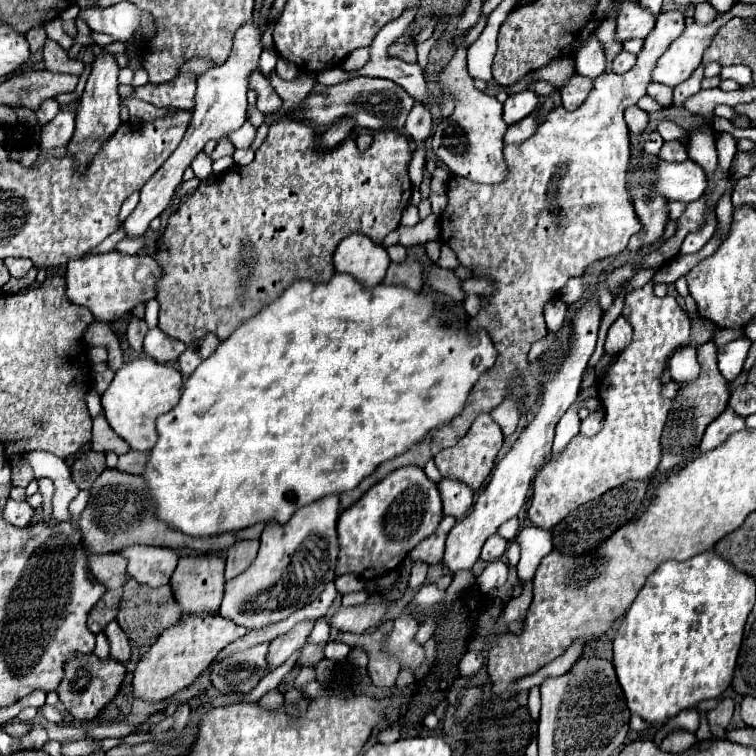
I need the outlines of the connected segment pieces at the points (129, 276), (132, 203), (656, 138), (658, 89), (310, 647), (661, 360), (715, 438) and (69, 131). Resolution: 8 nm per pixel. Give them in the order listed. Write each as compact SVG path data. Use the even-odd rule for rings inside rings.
M120 251L84 255L68 263L66 295L72 303L88 307L96 321L110 323L124 313L130 313L136 303L154 299L160 277L162 267L152 255L126 255Z
M140 191L134 193L132 197L128 197L128 199L124 201L124 205L122 205L122 209L120 209L120 221L124 221L124 219L134 211L134 207L138 205L138 201L140 201Z
M656 132L649 134L649 138L645 141L643 149L651 155L658 155L659 151L664 143L664 140Z
M650 83L650 93L652 99L656 99L662 107L670 107L672 105L672 89L668 89L666 85L660 83Z
M306 643L300 649L298 661L296 661L296 669L316 667L324 659L324 647L326 647L326 643Z
M654 283L628 293L624 311L626 311L628 323L634 329L634 337L632 337L630 345L616 355L616 361L606 369L606 373L596 383L598 397L604 407L604 427L594 437L576 435L558 459L548 461L540 469L540 473L534 479L534 495L532 495L532 505L528 511L528 515L536 527L552 529L578 505L592 501L594 497L600 497L608 489L618 487L628 479L646 479L660 463L660 435L662 435L662 427L666 423L668 411L672 409L672 399L666 399L662 395L660 377L662 377L672 353L690 345L690 317L678 305L678 301L674 297L670 297L670 295L656 297Z
M728 407L720 417L716 417L716 419L708 425L708 429L706 429L706 433L704 433L704 439L702 439L702 443L700 443L700 449L702 449L702 451L710 451L710 449L718 447L722 441L726 441L728 435L732 435L732 433L744 429L744 427L746 427L746 419L740 417L736 411L732 411L732 409Z
M60 109L60 113L42 127L42 139L40 147L50 149L50 147L62 147L66 141L73 136L75 130L76 114L72 109Z

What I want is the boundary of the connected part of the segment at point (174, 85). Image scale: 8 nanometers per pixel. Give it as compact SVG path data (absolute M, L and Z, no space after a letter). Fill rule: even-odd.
M178 75L168 83L146 83L134 91L132 97L144 99L156 107L192 109L196 91L196 75Z

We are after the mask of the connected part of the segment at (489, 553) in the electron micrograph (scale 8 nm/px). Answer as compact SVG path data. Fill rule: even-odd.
M492 535L486 543L484 543L484 547L482 547L482 559L484 561L496 561L496 559L500 559L504 553L506 553L506 549L508 549L508 541L506 539L502 539L500 535Z

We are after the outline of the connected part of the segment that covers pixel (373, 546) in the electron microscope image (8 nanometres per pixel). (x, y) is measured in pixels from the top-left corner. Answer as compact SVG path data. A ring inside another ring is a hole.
M400 467L370 487L356 505L344 509L338 519L338 561L336 575L354 573L362 579L374 579L396 569L408 553L442 521L442 499L422 467Z

